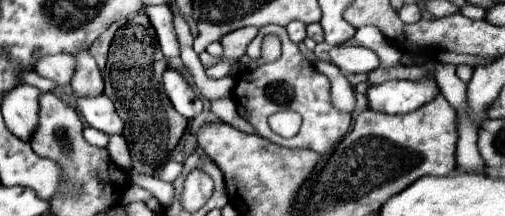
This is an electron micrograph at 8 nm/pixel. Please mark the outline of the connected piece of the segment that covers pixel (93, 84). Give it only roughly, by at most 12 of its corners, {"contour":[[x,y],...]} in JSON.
{"contour":[[88,50],[76,52],[74,92],[102,92],[100,70]]}

